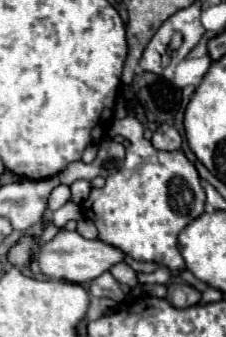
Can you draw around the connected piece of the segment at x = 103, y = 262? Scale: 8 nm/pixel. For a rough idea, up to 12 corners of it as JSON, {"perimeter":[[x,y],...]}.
{"perimeter":[[61,229],[37,251],[45,277],[83,283],[123,253]]}

